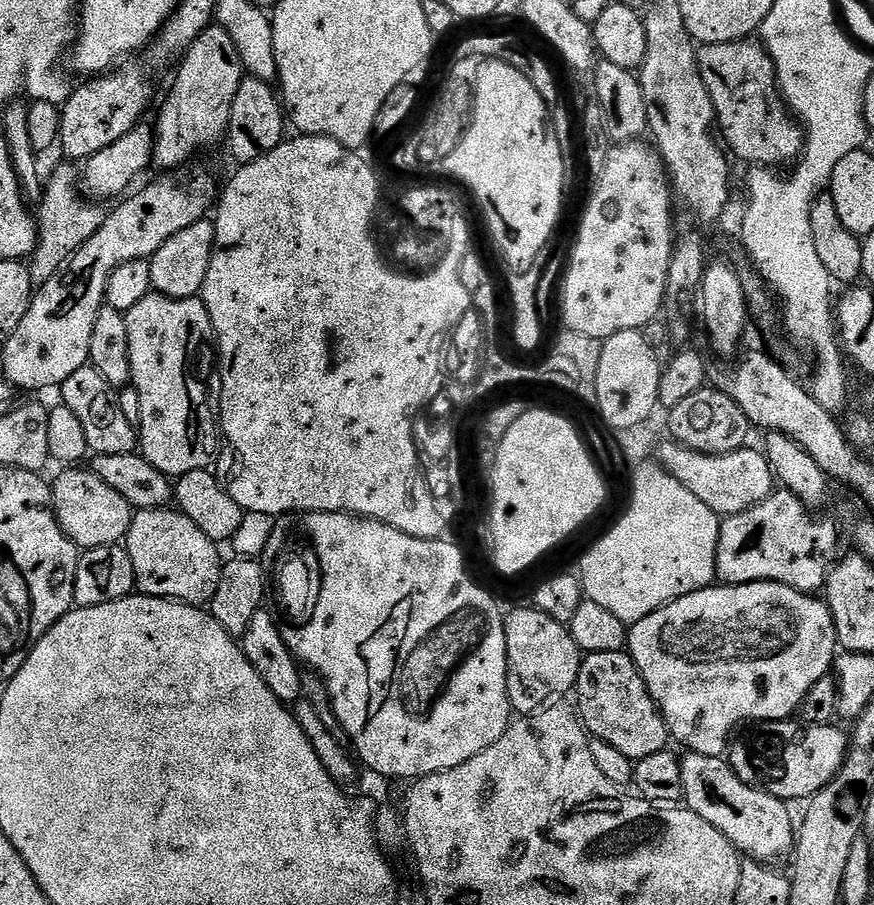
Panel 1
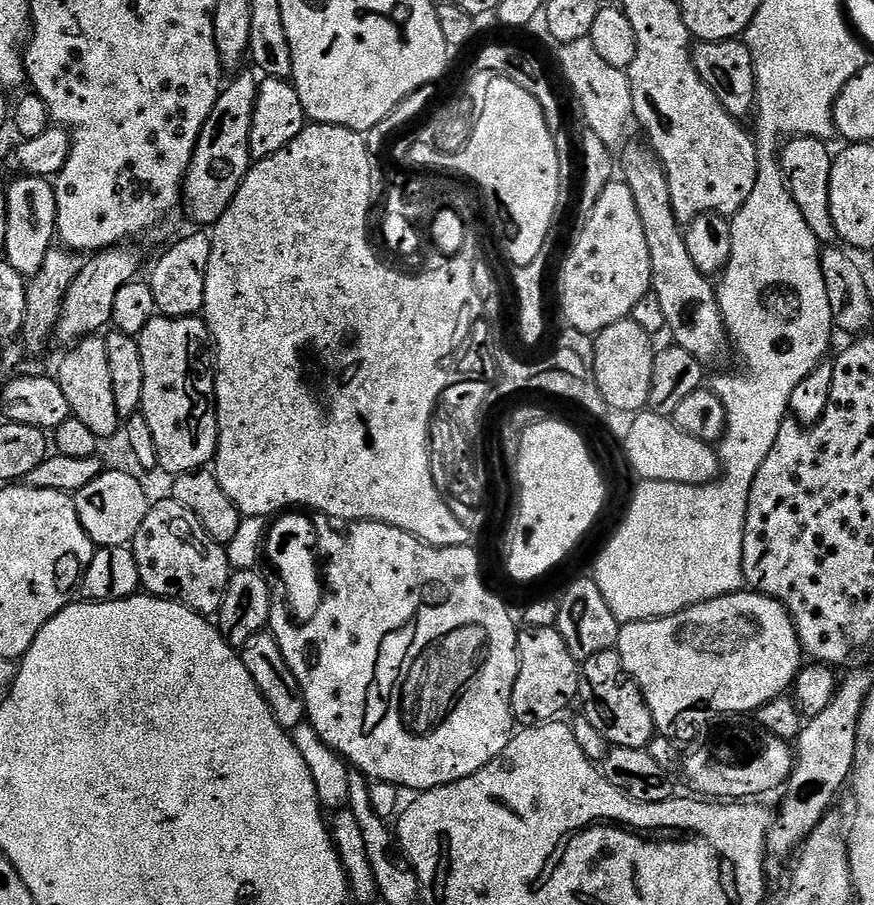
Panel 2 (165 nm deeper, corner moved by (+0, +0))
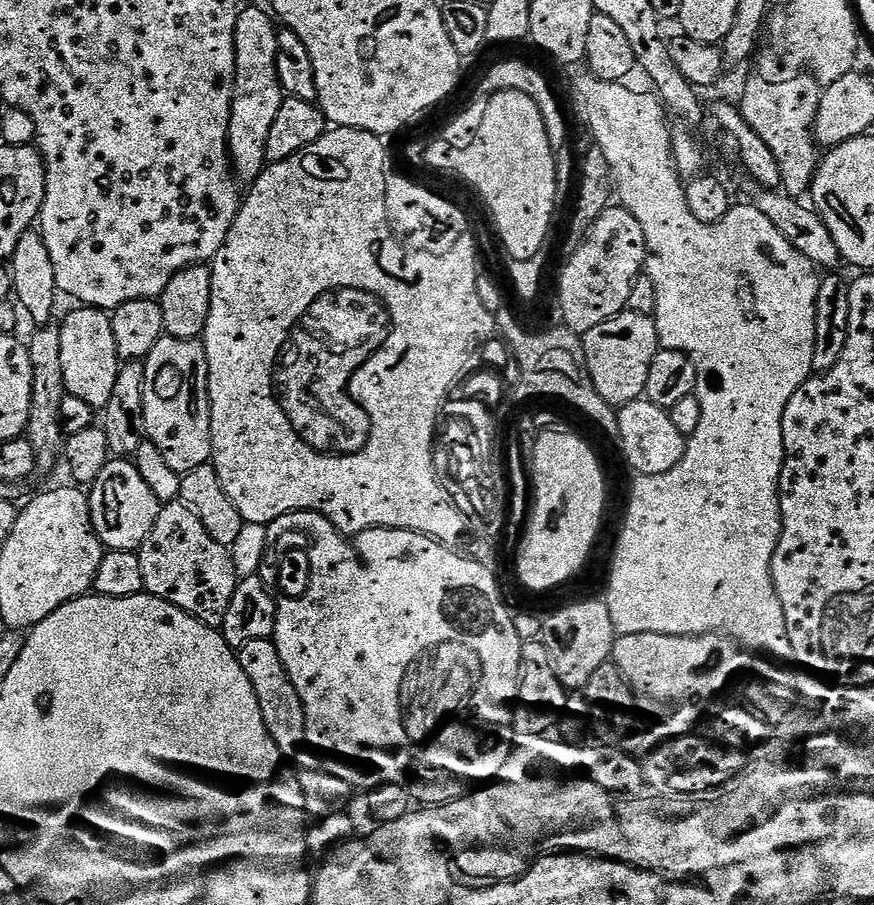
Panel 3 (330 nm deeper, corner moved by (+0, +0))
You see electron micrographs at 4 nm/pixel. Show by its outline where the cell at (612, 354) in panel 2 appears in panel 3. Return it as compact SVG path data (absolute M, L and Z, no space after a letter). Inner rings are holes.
M622 311L614 318L602 322L602 326L594 326L594 330L583 333L582 343L590 378L598 394L602 394L608 404L619 406L643 397L646 377L650 375L650 362L654 362L654 354L661 349L656 322L652 316Z

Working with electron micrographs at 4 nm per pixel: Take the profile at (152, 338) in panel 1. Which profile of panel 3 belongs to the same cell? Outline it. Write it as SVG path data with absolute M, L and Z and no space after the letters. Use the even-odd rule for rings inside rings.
M163 335L144 359L146 386L144 387L144 434L158 446L170 470L181 474L198 470L198 466L212 459L212 407L208 401L208 363L206 350L200 340L183 340Z

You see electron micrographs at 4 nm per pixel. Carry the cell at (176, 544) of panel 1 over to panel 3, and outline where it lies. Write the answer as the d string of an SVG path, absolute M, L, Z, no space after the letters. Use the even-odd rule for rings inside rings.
M168 502L161 507L154 530L150 530L146 542L138 549L138 555L147 595L178 606L214 629L223 625L238 583L232 553L206 534L206 526L198 522L186 505Z

